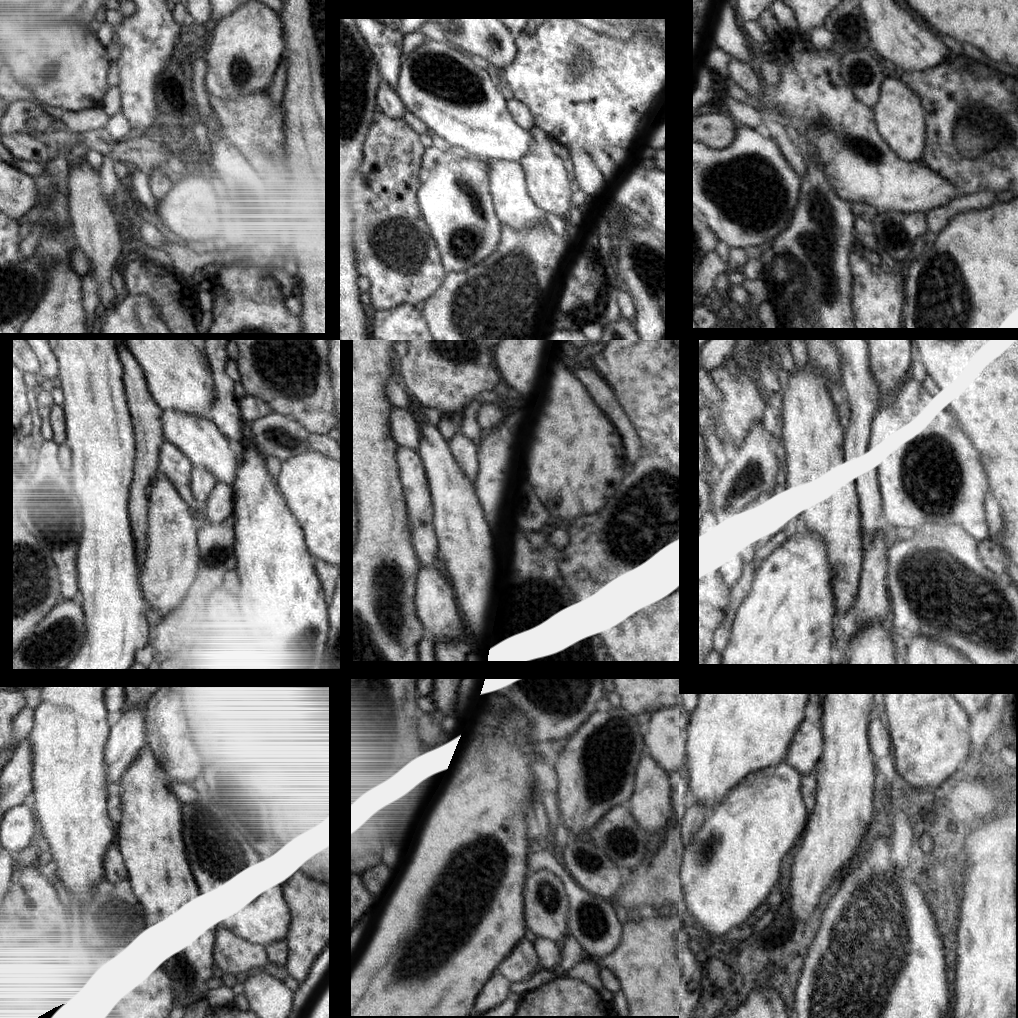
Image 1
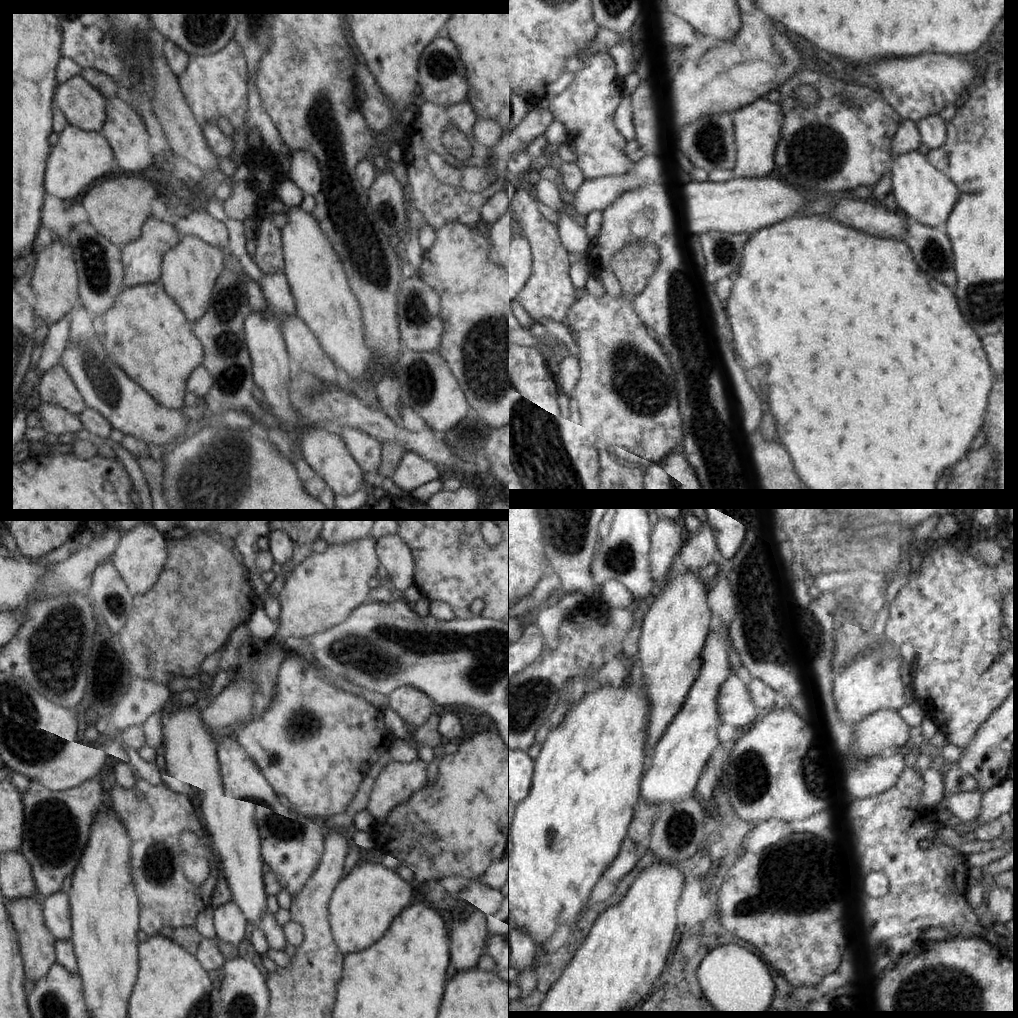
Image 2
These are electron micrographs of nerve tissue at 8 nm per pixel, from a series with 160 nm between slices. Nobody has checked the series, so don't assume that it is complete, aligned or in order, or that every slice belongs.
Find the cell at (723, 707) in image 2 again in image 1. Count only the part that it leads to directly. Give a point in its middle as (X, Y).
(807, 749)

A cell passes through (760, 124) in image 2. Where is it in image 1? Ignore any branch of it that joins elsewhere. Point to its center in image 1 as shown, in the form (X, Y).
(900, 117)

